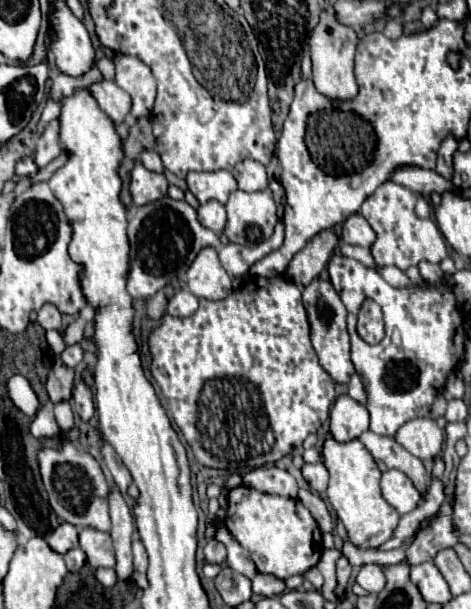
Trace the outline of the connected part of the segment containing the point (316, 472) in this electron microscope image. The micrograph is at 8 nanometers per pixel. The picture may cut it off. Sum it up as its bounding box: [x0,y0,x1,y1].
[302,463,328,493]

